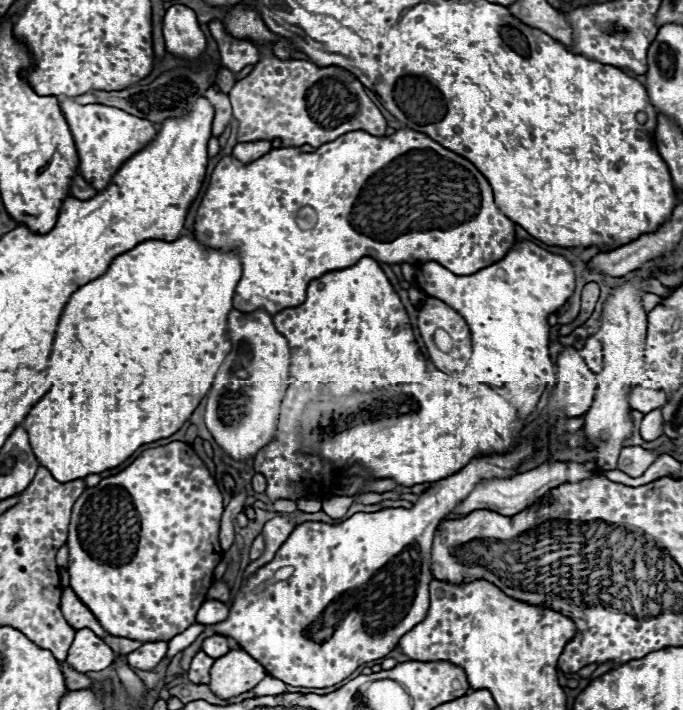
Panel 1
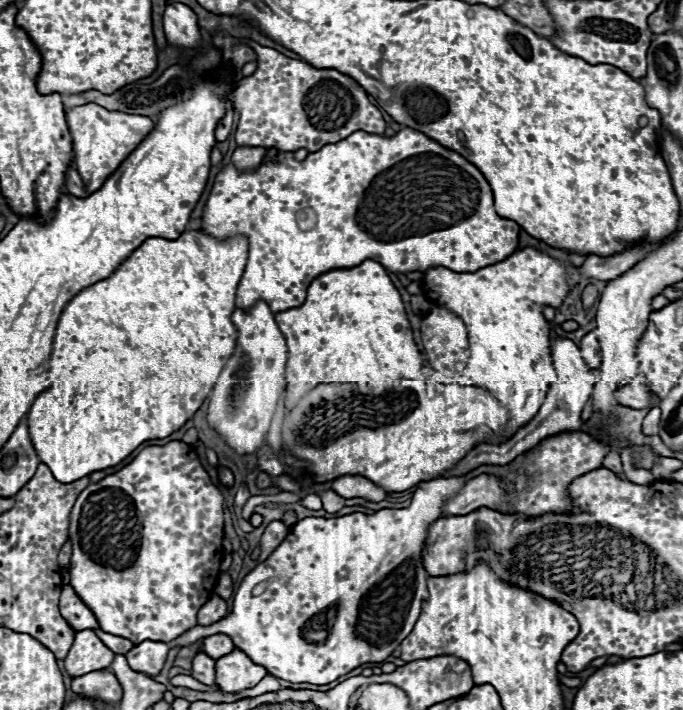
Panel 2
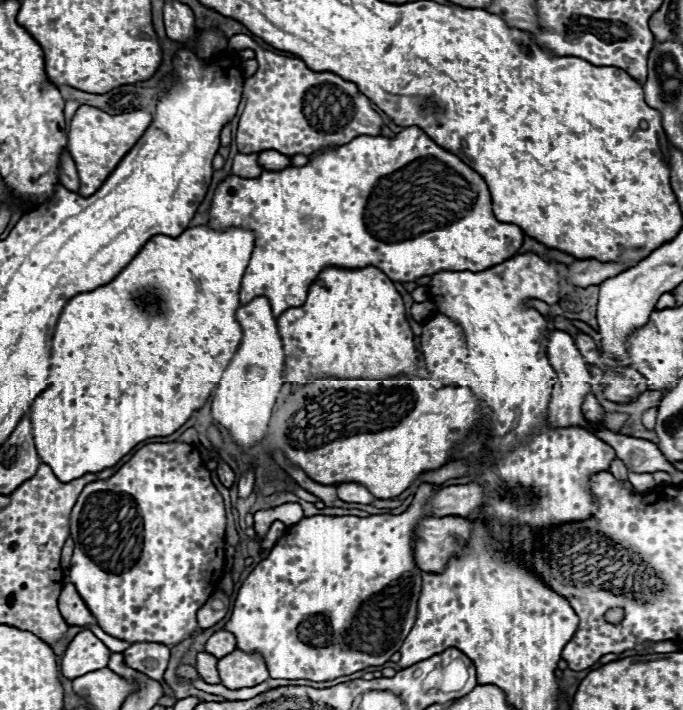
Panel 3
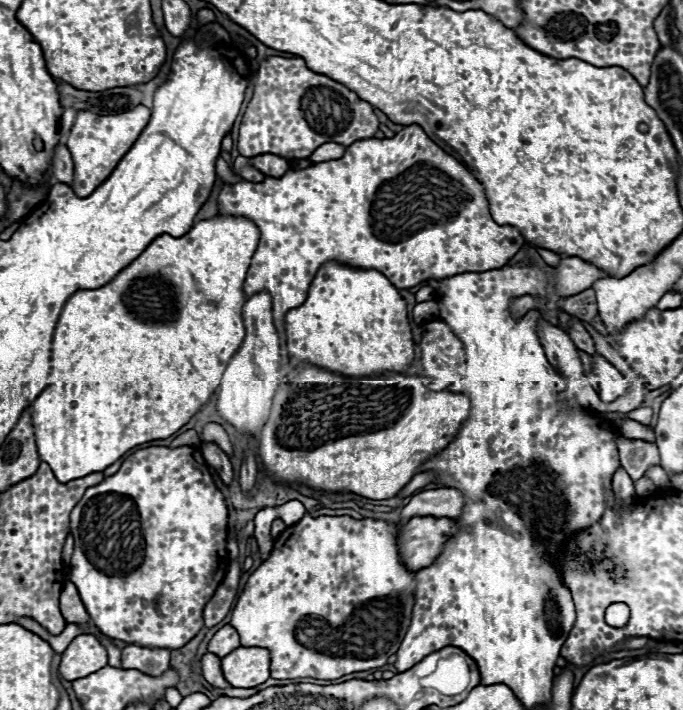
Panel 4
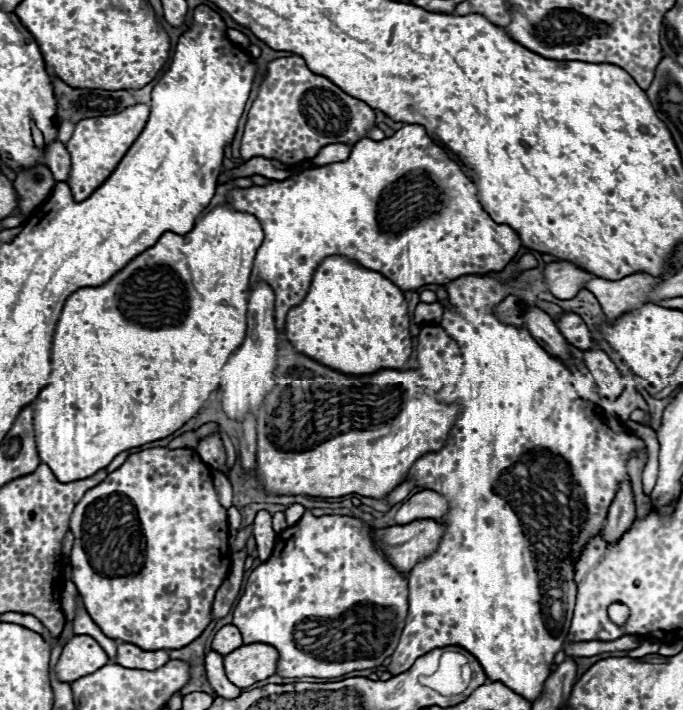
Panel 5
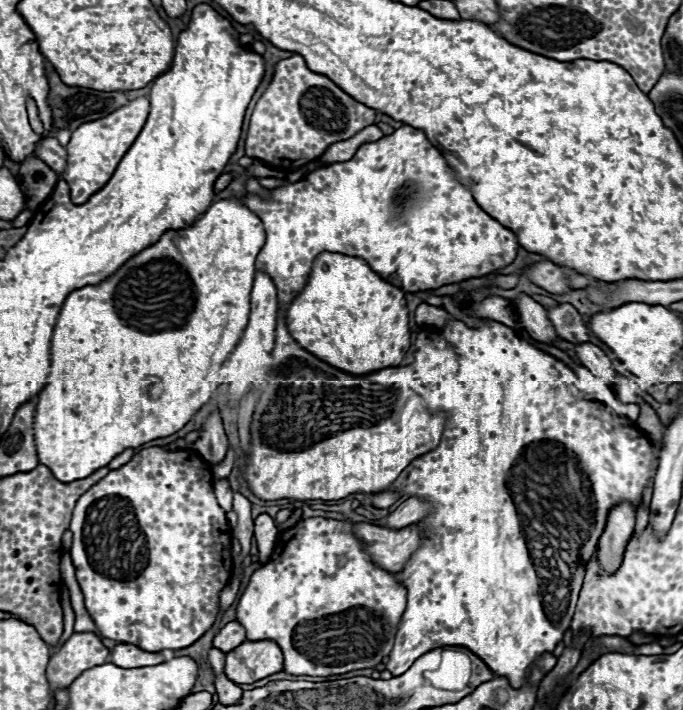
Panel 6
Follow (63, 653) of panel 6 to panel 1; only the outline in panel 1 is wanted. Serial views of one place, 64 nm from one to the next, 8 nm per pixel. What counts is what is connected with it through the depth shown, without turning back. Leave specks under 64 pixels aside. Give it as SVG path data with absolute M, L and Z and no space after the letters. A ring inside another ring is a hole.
M88 628L76 630L76 638L66 658L66 664L70 664L72 670L82 672L82 674L96 672L96 670L108 668L114 660L116 660L116 654L92 630Z

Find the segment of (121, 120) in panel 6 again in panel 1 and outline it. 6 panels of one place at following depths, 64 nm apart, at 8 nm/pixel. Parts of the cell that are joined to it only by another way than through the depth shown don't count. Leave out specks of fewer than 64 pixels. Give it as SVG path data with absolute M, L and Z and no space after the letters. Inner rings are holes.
M74 100L60 102L60 108L76 142L80 174L94 190L104 190L116 170L124 164L124 160L128 160L128 156L134 156L140 148L144 148L144 144L152 142L156 136L156 128L150 120L126 114L118 108L102 104L76 104Z

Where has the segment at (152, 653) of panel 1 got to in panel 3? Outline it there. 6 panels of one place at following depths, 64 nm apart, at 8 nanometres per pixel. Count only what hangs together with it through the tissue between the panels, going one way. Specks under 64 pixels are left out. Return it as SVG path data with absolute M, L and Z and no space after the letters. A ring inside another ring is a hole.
M152 642L132 644L122 654L128 668L138 670L152 680L162 680L170 660L170 648L164 644L152 644Z

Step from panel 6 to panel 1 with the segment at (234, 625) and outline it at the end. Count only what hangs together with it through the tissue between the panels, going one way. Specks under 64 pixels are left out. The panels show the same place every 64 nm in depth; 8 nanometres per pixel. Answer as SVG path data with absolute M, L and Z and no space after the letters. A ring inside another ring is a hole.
M214 634L214 636L210 636L210 638L204 640L202 650L204 650L210 658L220 658L220 656L224 656L224 654L230 652L230 646L228 646L228 640L226 640L224 636Z

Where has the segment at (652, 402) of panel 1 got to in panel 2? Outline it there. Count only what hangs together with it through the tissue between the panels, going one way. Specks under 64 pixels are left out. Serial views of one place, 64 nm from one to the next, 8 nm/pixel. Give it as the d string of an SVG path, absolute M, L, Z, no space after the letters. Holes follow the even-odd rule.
M628 380L628 384L624 384L624 388L616 390L616 400L620 400L622 406L630 406L630 408L644 408L648 404L656 404L660 398L650 394L648 388L640 386L636 380Z

